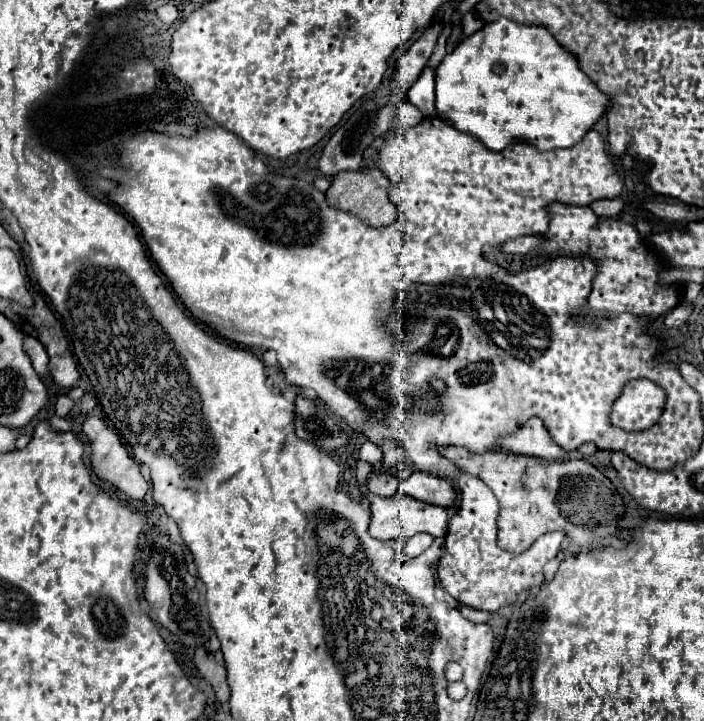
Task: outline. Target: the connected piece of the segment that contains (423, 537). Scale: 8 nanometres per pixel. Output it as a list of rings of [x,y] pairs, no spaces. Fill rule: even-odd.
[[[417,533],[407,541],[407,555],[417,557],[421,555],[429,545],[433,543],[433,537],[429,533]]]

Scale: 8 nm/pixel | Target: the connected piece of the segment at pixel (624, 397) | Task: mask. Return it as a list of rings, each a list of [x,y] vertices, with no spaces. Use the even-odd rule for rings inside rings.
[[[635,379],[623,387],[621,397],[611,411],[611,423],[625,431],[639,431],[655,423],[663,409],[663,391],[647,381]]]

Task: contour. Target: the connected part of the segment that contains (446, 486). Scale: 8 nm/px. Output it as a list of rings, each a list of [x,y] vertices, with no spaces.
[[[415,471],[407,481],[401,483],[401,491],[405,491],[407,495],[431,503],[431,505],[439,505],[449,509],[455,503],[455,489],[449,481]]]

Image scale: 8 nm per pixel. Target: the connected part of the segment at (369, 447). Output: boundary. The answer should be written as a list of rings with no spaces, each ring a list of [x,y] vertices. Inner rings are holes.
[[[365,441],[363,445],[361,445],[361,451],[359,451],[359,459],[361,461],[367,461],[367,463],[371,463],[371,465],[375,465],[375,463],[379,463],[381,461],[381,449],[375,445],[375,443],[371,443],[371,441]]]

